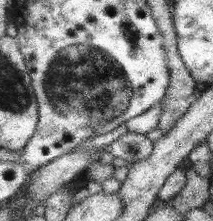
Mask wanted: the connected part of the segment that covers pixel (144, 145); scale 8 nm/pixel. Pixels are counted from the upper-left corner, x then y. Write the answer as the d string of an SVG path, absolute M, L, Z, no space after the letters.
M128 133L116 140L109 150L114 156L127 160L129 164L152 157L156 142L148 135Z

